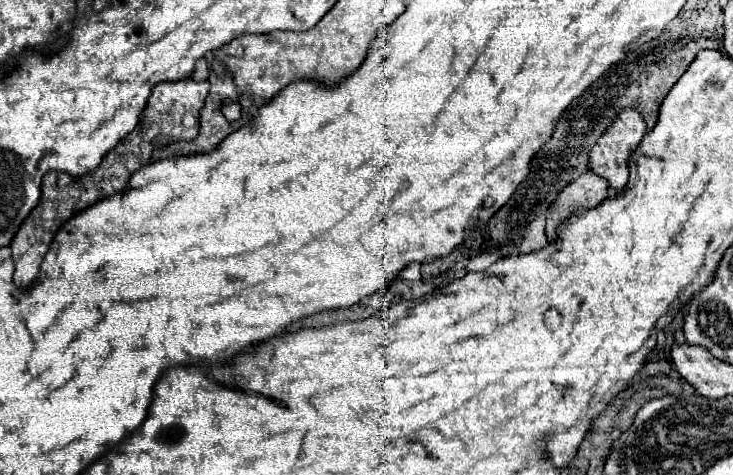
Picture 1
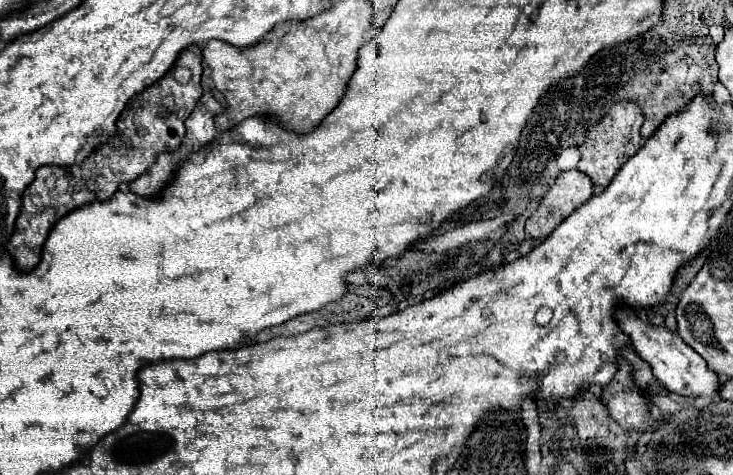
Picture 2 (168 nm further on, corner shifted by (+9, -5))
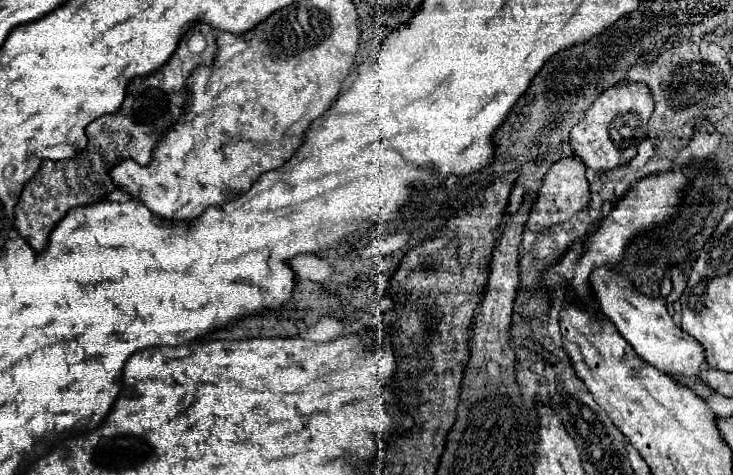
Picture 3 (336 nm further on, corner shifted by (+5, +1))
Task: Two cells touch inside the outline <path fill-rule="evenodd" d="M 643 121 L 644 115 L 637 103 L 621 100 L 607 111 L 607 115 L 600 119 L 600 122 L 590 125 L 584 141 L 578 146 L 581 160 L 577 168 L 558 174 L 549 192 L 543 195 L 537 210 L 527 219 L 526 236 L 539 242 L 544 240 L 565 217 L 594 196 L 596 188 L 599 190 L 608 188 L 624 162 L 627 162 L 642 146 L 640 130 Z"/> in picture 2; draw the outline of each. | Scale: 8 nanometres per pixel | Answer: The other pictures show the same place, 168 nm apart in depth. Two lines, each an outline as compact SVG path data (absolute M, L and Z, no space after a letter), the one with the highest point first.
M628 100L615 103L607 111L607 115L600 119L600 122L588 127L584 141L578 146L581 160L579 160L576 170L587 174L595 188L599 190L608 188L624 162L627 162L631 155L642 146L640 130L643 121L644 115L637 103Z
M576 169L561 171L537 210L527 219L525 234L533 240L547 238L565 217L585 204L596 193L593 181Z

